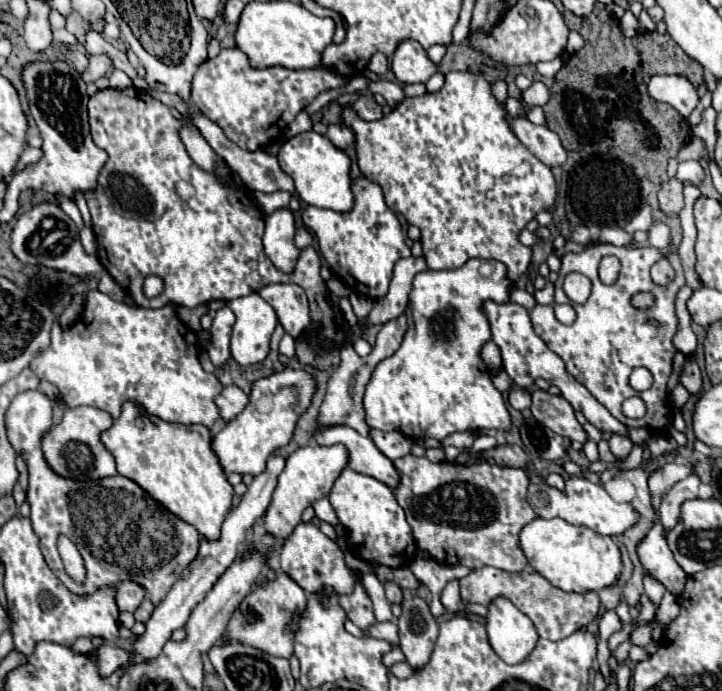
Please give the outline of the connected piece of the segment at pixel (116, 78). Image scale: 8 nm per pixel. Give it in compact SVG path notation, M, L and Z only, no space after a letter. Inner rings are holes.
M118 69L112 71L112 75L108 77L108 81L110 81L110 87L112 87L112 89L126 89L126 87L132 85L130 77L128 77L124 71L118 71Z

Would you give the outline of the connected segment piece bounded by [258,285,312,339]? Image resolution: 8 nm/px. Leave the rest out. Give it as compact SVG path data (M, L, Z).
M266 285L258 291L264 301L268 301L286 333L290 333L294 339L300 337L304 331L310 329L312 317L308 309L308 299L304 295L304 289L298 285Z

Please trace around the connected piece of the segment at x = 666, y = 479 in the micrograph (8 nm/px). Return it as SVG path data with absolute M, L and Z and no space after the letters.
M666 463L662 469L658 469L656 473L652 473L648 485L650 485L650 491L652 491L652 503L654 507L658 509L660 507L660 499L662 499L662 493L672 487L674 483L682 481L684 477L692 475L694 473L694 465L692 463Z

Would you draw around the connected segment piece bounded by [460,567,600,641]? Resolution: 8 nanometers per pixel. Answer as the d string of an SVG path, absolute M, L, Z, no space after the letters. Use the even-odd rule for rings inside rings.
M494 567L474 569L468 577L460 579L460 593L462 593L464 601L482 603L482 605L488 605L498 595L508 597L526 617L530 617L538 635L544 639L550 639L550 641L560 641L560 639L572 635L574 631L578 631L580 627L588 625L590 621L596 619L598 609L600 609L598 593L594 593L594 591L586 593L586 595L566 593L566 591L550 585L540 573L530 573L530 571L506 573L506 571L500 571Z

